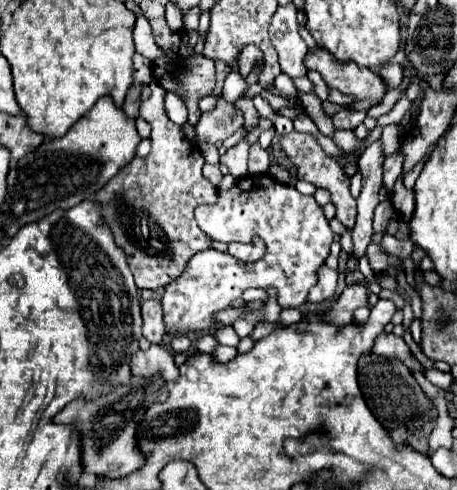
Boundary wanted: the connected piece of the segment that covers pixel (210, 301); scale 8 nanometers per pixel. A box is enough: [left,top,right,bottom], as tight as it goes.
[162,174,334,336]

